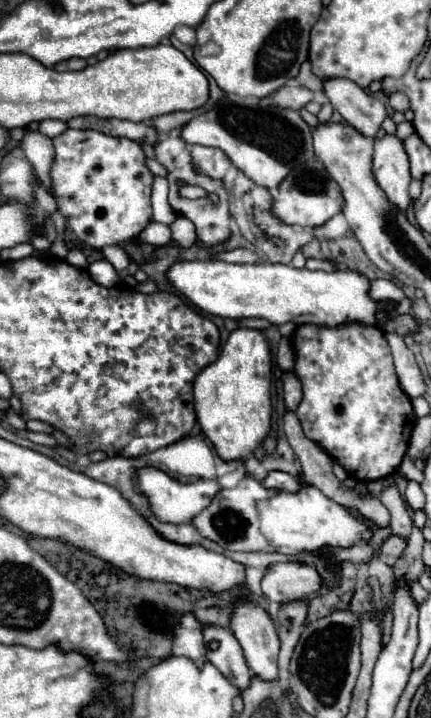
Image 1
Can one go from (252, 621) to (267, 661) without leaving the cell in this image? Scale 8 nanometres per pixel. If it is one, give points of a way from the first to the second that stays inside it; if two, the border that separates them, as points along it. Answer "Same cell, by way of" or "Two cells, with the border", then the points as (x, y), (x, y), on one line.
Same cell, by way of (260, 643)

